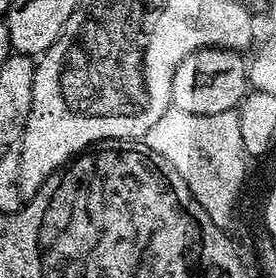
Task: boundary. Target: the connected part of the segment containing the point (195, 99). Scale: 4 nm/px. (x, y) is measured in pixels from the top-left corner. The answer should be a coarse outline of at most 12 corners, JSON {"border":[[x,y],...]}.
{"border":[[218,46],[173,76],[176,110],[234,110],[249,90],[244,55]]}

